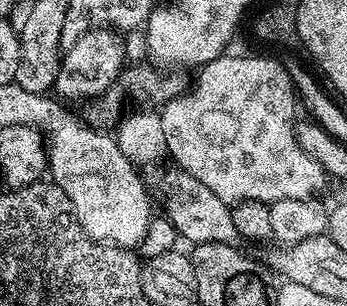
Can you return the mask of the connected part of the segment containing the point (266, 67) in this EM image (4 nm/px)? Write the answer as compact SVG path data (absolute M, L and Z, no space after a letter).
M219 56L200 66L197 82L160 106L165 151L171 161L173 157L172 164L195 175L199 183L215 191L215 195L230 207L240 205L242 201L272 203L283 199L307 201L316 198L327 182L327 174L303 147L299 147L296 127L299 98L292 80L286 79L285 73L271 59L256 61L253 57L229 56Z

